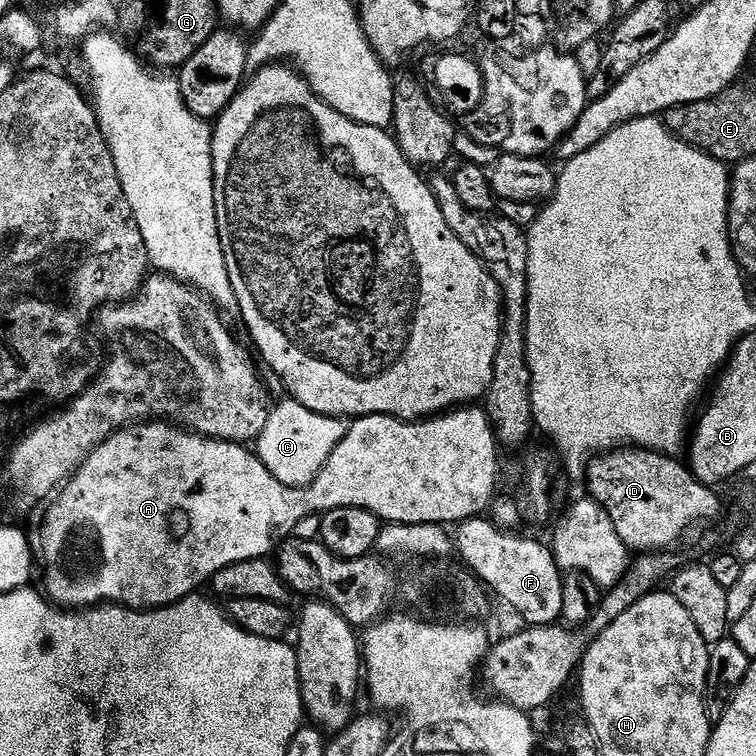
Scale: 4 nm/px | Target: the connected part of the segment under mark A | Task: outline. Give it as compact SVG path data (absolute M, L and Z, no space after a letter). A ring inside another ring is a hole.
M461 406L455 410L449 410L439 416L433 416L423 420L399 420L397 416L362 416L351 421L346 438L342 442L338 442L338 446L334 450L334 454L330 454L330 458L326 462L326 466L322 466L322 470L314 478L314 482L308 485L307 488L291 488L286 486L282 482L278 482L278 478L274 478L274 474L270 474L270 470L266 470L266 466L260 461L259 456L255 451L249 450L243 444L231 444L228 440L211 440L209 436L198 436L195 432L189 432L187 430L181 430L179 427L173 426L168 422L141 422L135 426L129 426L127 428L120 429L119 432L115 432L113 436L109 436L108 439L103 440L93 452L84 459L83 464L72 473L70 479L47 501L46 507L48 509L44 512L44 517L40 520L40 525L36 529L30 532L30 541L32 543L32 559L35 567L38 569L38 584L42 589L43 595L47 597L51 603L55 604L57 608L63 608L65 610L83 610L93 606L123 606L133 610L155 610L157 608L167 608L169 604L176 604L180 600L184 600L190 595L193 595L200 587L207 585L214 574L218 574L218 570L226 570L226 566L234 566L234 562L246 562L247 560L263 560L271 557L275 553L276 549L289 539L293 535L292 532L300 523L303 522L307 516L315 517L317 514L323 514L330 510L338 510L339 508L361 508L362 510L370 510L376 516L380 517L381 521L388 524L438 524L441 526L459 525L461 522L471 520L479 517L481 514L489 511L490 505L497 495L498 489L496 489L496 483L500 480L500 452L498 447L498 441L496 433L492 431L492 424L488 421L488 413L483 407L480 406Z

